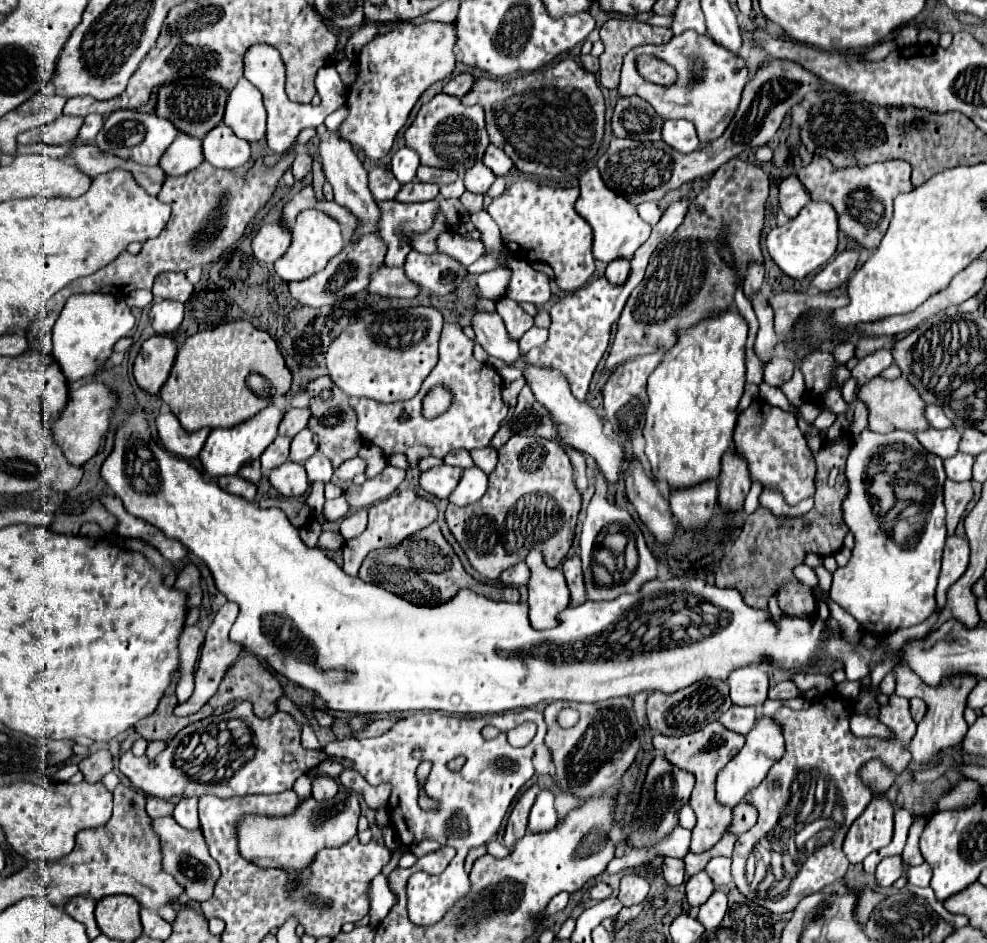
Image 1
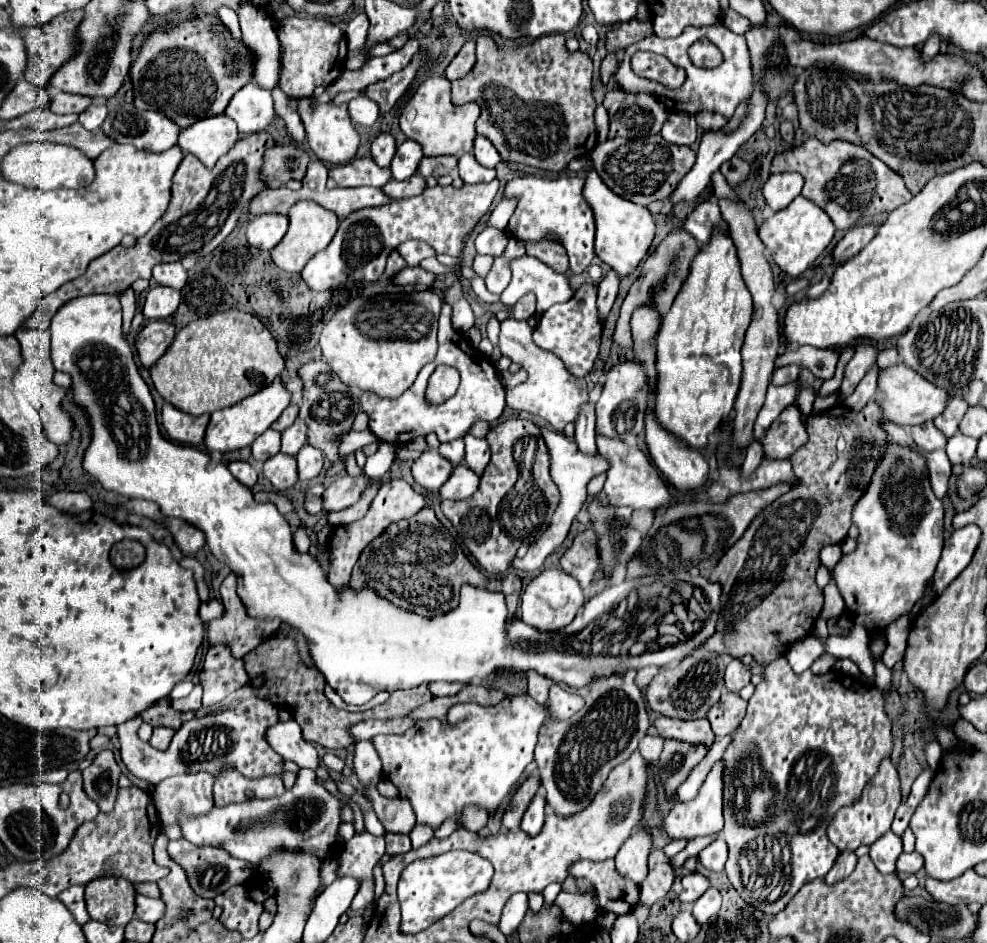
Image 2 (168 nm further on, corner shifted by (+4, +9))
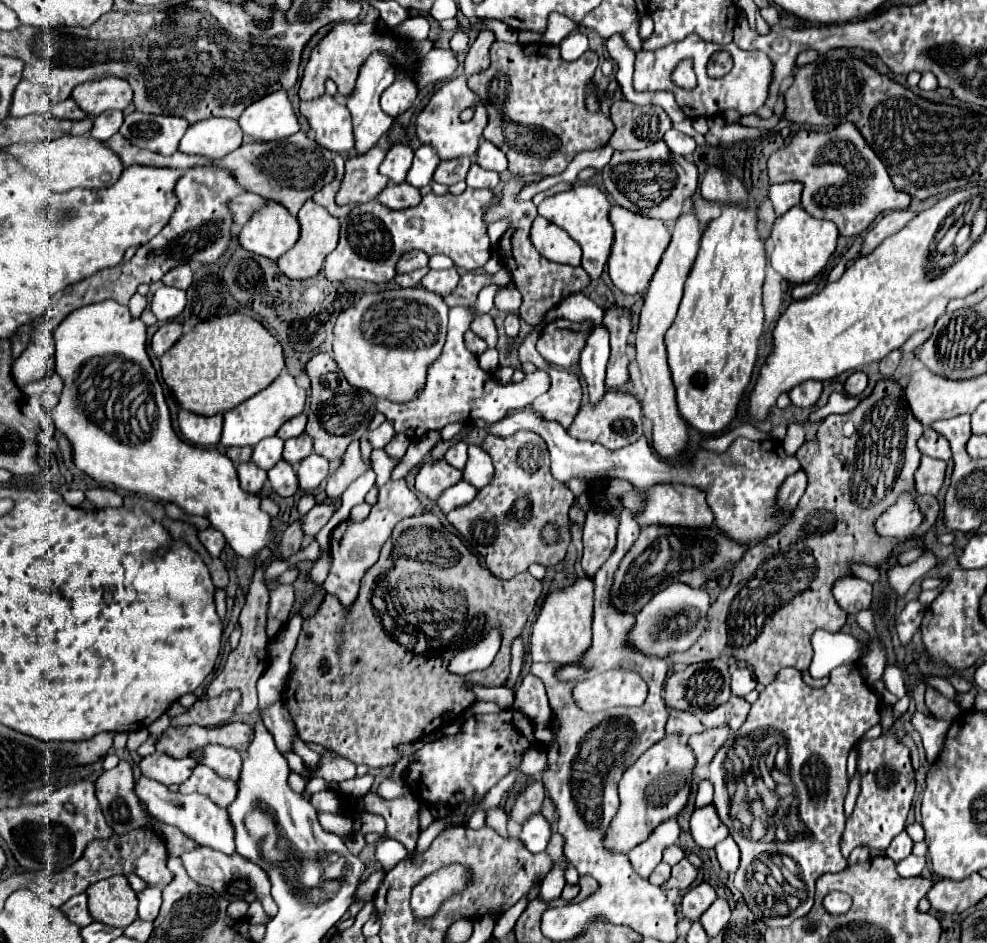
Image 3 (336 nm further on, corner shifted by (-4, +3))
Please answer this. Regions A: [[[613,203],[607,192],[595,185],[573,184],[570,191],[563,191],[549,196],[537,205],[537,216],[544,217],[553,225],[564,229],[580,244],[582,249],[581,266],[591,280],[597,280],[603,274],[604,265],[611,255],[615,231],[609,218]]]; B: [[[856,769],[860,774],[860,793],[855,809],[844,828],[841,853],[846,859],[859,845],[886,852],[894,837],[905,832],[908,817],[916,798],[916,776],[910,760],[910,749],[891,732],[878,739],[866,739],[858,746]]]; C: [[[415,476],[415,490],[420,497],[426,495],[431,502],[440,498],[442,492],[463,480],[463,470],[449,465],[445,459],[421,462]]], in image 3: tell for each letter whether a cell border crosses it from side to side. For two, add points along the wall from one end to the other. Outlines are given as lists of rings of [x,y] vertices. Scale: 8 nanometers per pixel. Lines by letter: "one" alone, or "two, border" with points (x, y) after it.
A: one
B: one
C: one

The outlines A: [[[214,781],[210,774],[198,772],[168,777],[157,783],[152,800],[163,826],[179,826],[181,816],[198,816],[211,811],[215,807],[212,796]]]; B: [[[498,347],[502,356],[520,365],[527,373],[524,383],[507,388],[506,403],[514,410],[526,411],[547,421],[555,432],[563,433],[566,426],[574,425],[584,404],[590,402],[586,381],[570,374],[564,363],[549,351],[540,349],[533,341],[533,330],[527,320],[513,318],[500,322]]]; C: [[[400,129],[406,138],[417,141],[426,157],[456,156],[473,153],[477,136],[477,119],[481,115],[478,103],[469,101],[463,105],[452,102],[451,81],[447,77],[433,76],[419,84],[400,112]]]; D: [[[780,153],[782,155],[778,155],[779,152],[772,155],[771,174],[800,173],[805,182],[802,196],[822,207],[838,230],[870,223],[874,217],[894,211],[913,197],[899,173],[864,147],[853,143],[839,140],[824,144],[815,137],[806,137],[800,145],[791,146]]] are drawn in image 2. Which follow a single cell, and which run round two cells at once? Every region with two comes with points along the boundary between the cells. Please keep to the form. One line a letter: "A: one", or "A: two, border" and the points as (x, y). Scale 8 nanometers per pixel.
A: one
B: one
C: one
D: one

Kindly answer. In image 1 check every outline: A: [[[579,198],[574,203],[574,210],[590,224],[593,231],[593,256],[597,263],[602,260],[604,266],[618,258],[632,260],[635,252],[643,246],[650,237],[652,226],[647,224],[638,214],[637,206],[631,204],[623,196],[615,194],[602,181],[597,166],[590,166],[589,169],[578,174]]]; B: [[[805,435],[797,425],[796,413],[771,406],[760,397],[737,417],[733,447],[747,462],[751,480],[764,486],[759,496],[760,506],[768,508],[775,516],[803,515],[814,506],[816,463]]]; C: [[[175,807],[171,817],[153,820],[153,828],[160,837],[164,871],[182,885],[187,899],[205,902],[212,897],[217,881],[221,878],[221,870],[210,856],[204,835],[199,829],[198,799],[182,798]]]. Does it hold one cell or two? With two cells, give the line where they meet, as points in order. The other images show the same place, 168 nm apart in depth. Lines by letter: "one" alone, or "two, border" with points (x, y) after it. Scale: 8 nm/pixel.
A: one
B: two, border (764, 489), (766, 487), (776, 489), (791, 504), (797, 503), (808, 496), (812, 497)
C: two, border (171, 817), (187, 829), (198, 829)

